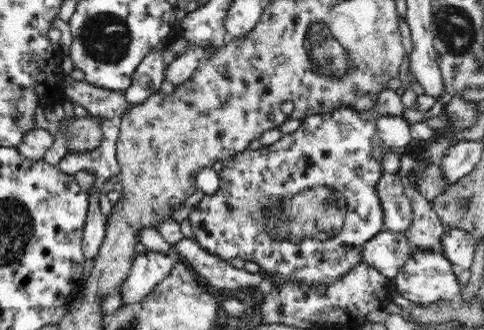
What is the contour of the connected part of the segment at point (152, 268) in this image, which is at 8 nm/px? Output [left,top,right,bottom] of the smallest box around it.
[117,250,175,306]

